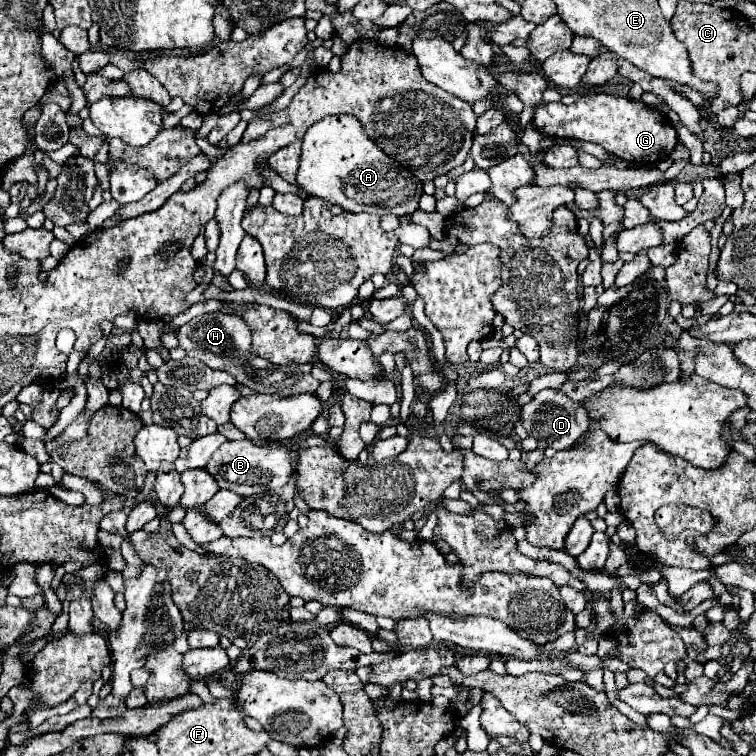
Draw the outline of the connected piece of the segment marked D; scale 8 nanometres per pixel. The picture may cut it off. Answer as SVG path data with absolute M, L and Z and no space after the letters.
M551 388L539 392L529 404L525 404L521 416L525 430L539 442L539 448L571 450L583 440L585 432L589 430L589 416L585 416L585 408L581 408L579 402L569 400L565 394Z

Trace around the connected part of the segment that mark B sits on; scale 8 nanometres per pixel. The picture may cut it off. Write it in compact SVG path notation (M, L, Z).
M239 440L239 442L225 442L207 462L205 470L215 478L219 488L237 492L239 496L253 496L257 492L267 492L281 488L289 482L291 476L291 458L289 452L283 446L267 444L257 446L251 440Z

